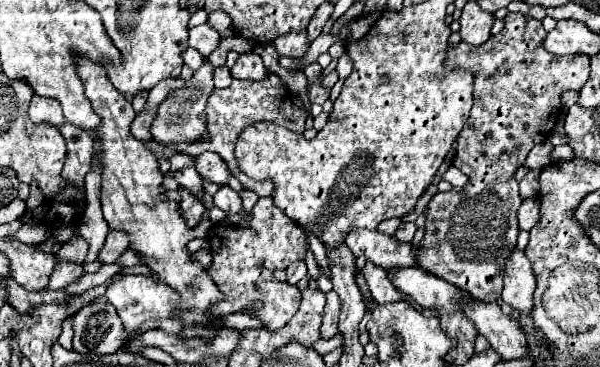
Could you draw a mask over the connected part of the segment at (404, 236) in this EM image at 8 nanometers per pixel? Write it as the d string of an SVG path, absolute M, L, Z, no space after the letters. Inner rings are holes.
M407 222L407 224L403 224L403 226L397 230L397 234L395 234L393 238L399 240L399 242L411 242L413 236L415 236L415 232L417 232L417 226L415 226L413 222Z

